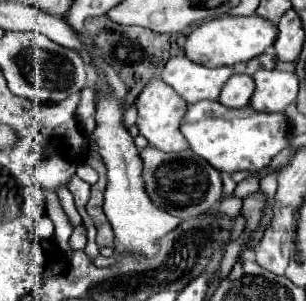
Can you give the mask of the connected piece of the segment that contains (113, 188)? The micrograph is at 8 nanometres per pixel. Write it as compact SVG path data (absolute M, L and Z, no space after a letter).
M101 96L97 100L95 120L97 120L97 128L91 134L91 148L101 154L107 166L109 184L105 190L103 210L115 230L115 250L119 254L141 252L145 256L153 256L157 252L157 240L165 236L167 232L171 232L179 224L179 218L155 208L153 202L149 200L143 186L143 178L141 178L143 164L139 158L139 150L135 148L131 134L121 124L123 110L119 102L109 96Z

